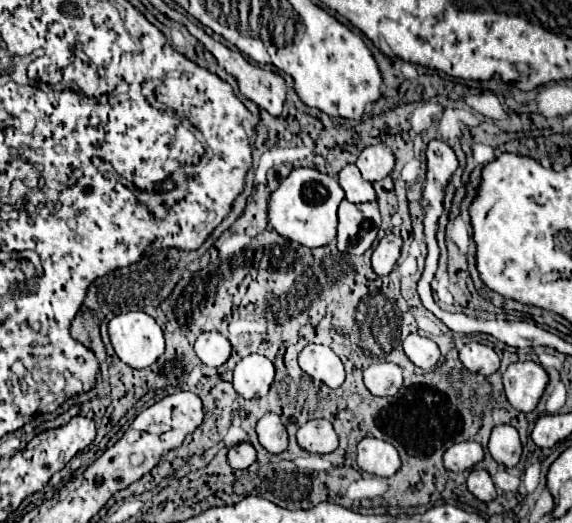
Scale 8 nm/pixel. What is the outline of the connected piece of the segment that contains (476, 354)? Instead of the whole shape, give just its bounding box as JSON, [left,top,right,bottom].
[459,342,499,376]

